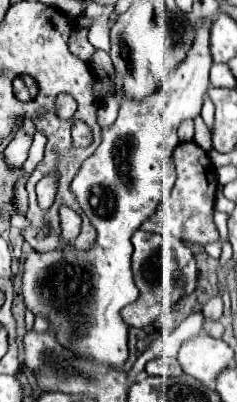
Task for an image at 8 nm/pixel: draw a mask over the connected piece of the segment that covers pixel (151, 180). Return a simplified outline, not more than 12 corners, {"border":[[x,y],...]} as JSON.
{"border":[[212,18],[70,189],[98,256],[30,252],[22,296],[78,356],[120,368],[136,300],[132,234],[174,184],[200,114]]}

